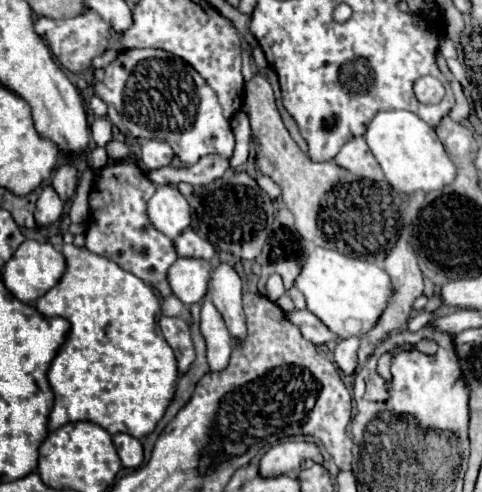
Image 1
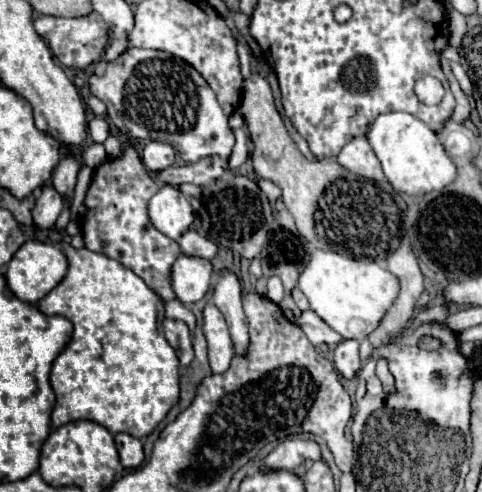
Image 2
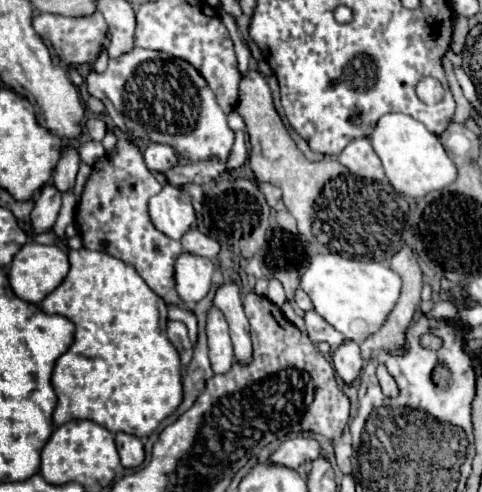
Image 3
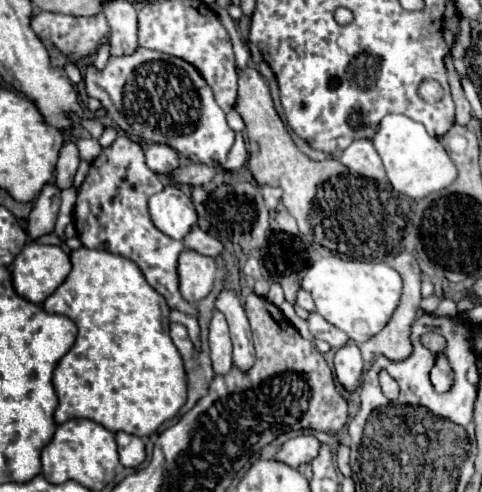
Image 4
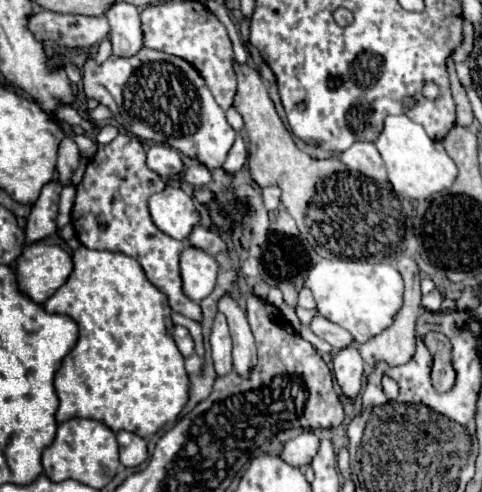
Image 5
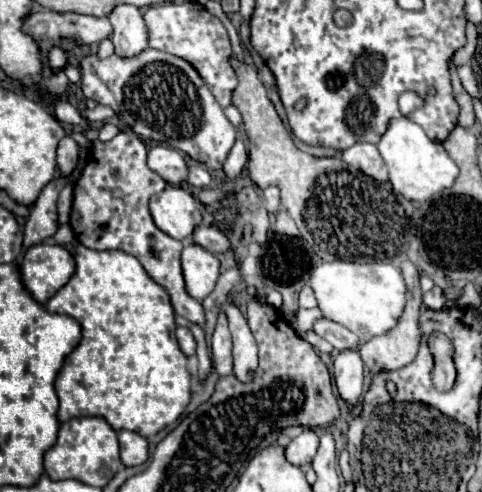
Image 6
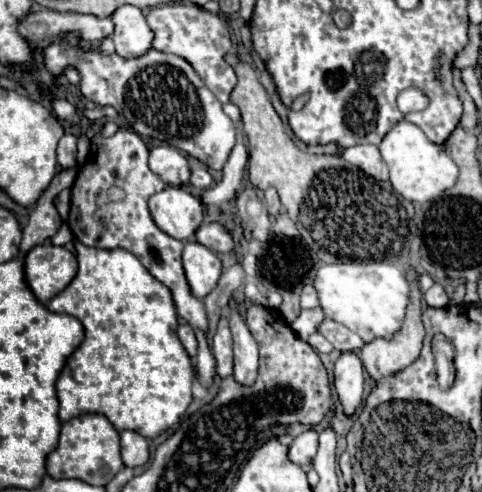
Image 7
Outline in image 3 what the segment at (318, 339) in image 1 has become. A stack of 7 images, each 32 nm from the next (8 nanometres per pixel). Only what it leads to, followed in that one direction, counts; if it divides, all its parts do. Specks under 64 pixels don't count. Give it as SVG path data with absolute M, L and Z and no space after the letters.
M310 310L310 312L304 314L304 324L306 324L308 338L310 338L314 344L328 342L328 344L332 344L332 346L336 348L336 346L340 346L340 344L344 342L344 336L340 336L340 332L336 332L322 316L318 316L314 310Z

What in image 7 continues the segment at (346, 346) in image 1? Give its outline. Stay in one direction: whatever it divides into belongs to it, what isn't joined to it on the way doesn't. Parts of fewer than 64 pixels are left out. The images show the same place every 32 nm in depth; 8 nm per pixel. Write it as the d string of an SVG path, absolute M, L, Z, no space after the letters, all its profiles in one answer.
M342 352L334 366L334 386L344 412L350 416L362 402L364 366L356 352Z

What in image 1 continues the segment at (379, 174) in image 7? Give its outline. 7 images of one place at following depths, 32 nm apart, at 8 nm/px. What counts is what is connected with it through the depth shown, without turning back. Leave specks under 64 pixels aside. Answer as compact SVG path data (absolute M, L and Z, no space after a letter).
M362 136L352 138L350 142L346 142L340 148L340 152L336 154L334 162L340 168L344 168L344 170L348 170L348 172L352 172L352 174L356 174L360 178L372 180L372 182L380 182L384 178L380 164L372 156L372 152L370 152L370 148L368 148L368 144L366 144L366 140Z

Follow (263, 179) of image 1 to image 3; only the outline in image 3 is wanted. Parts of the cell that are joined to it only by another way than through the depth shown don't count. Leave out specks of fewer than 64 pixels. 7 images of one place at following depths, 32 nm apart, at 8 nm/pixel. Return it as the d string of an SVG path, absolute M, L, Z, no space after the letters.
M258 182L258 186L260 186L260 190L264 192L268 204L270 204L270 206L276 206L276 202L278 202L280 196L282 196L282 190L276 188L276 186L272 186L272 184L268 184L268 182Z

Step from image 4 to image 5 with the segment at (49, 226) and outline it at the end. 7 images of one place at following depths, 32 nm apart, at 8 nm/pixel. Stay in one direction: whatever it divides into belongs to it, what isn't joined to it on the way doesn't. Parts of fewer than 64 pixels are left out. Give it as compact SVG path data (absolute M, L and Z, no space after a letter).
M52 180L48 182L38 200L32 206L32 212L28 216L26 224L26 242L38 242L50 234L56 232L56 216L58 216L58 202L60 202L60 190L62 186Z

